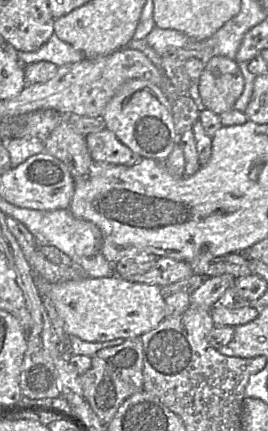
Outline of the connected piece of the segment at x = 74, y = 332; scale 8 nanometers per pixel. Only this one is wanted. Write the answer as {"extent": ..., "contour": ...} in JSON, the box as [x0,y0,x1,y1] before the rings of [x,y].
{"extent":[39,275,167,342],"contour":[[[117,275],[86,276],[55,284],[40,279],[39,289],[41,297],[47,296],[52,301],[67,334],[88,342],[139,337],[156,328],[166,317],[167,306],[160,286],[132,282]]]}

